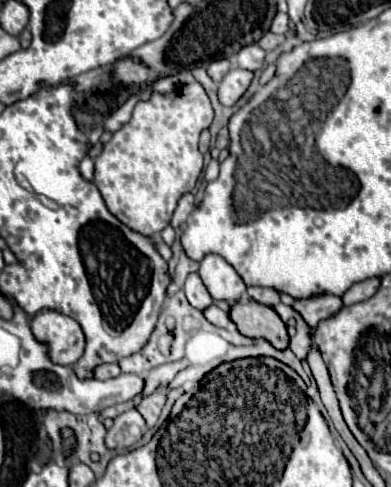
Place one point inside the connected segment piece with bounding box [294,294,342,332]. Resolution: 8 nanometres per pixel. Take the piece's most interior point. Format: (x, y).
(321, 306)

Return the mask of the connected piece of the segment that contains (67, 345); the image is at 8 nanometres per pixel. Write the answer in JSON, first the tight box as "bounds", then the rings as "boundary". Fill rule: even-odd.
{"bounds":[32,310,84,366],"boundary":[[[40,310],[32,316],[32,332],[50,346],[50,358],[56,364],[72,366],[84,352],[84,334],[80,324],[56,310]]]}

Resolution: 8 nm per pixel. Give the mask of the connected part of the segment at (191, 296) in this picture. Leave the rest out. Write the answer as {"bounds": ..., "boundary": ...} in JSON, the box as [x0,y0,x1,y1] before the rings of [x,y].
{"bounds":[184,284,213,310],"boundary":[[[202,284],[202,288],[184,290],[184,292],[186,292],[188,302],[190,302],[194,308],[198,308],[198,310],[204,310],[204,308],[208,308],[208,306],[213,303],[213,299],[210,294],[208,294],[208,290],[206,290],[204,284]]]}

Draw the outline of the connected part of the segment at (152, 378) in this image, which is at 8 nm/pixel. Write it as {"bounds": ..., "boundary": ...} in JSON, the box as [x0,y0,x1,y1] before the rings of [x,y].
{"bounds":[125,359,187,411],"boundary":[[[186,359],[168,363],[149,371],[142,392],[136,395],[131,401],[125,403],[125,411],[136,408],[142,398],[152,394],[160,386],[168,386],[176,374],[187,367]]]}

